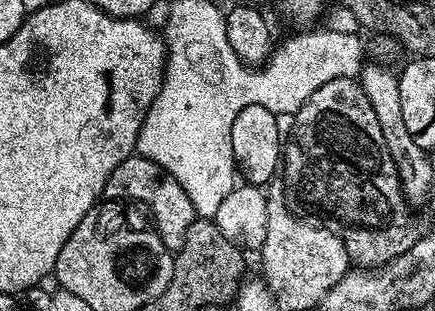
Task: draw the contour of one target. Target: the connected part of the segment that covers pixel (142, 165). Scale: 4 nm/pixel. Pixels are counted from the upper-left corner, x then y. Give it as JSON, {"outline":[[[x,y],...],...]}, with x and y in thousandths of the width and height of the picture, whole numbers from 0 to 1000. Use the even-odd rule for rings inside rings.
{"outline":[[[306,495],[251,572],[241,598],[237,630],[251,643],[294,650],[292,643],[329,643],[329,656],[356,691],[354,743],[389,791],[409,791],[421,778],[421,759],[434,752],[434,727],[453,704],[444,650],[434,643],[434,624],[416,611],[416,585],[398,572],[398,559],[382,553],[361,521],[343,521],[343,508]]]}

